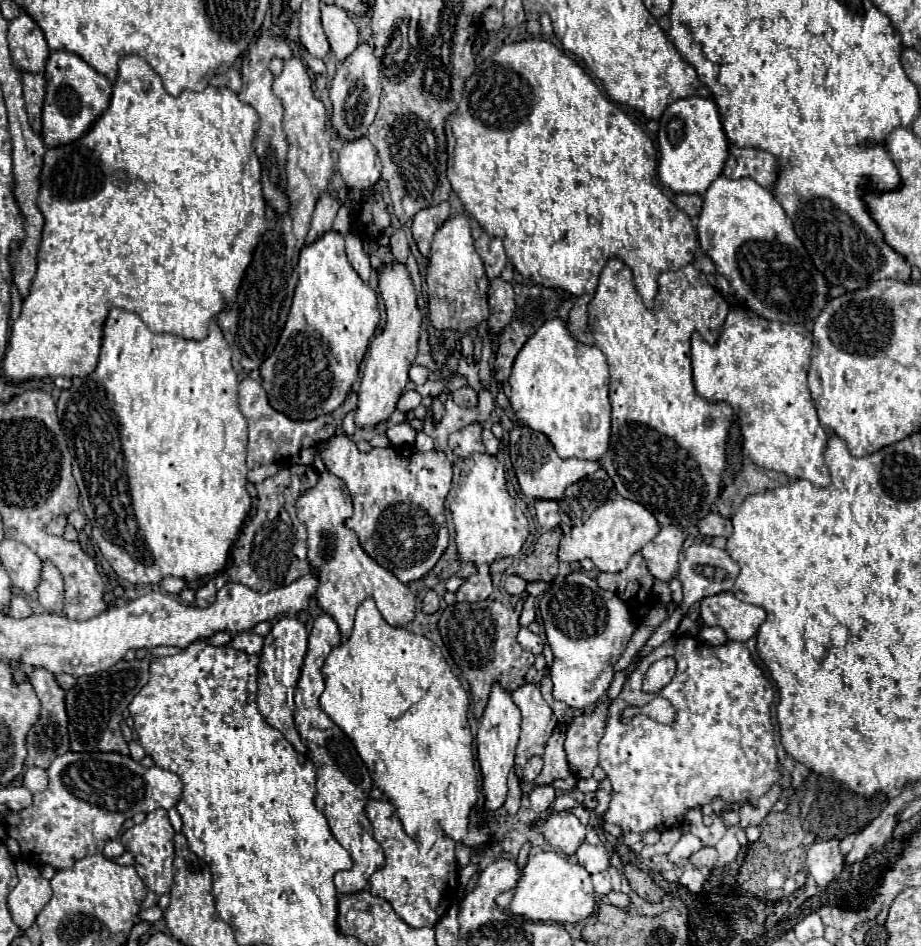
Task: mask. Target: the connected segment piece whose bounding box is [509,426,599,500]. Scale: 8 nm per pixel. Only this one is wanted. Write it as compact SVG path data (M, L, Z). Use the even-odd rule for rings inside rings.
M517 426L509 434L509 456L521 486L521 492L533 500L559 500L563 498L563 492L567 486L575 484L583 476L589 476L599 470L597 462L589 460L577 460L577 458L559 458L553 450L551 442L545 434L531 430L529 426Z

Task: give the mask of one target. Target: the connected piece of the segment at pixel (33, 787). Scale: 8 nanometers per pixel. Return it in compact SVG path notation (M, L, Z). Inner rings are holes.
M27 768L23 774L23 786L33 794L43 792L47 788L47 772L43 768Z

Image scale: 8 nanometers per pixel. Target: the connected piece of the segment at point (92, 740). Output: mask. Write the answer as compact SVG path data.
M135 658L131 662L117 662L105 672L93 676L77 678L77 684L67 690L67 716L69 716L69 736L73 752L117 752L127 756L129 748L121 736L119 722L123 720L123 710L131 704L135 694L149 680L149 658Z

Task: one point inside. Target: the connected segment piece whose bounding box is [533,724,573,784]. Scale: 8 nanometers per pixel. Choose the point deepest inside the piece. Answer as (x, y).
(556, 766)

